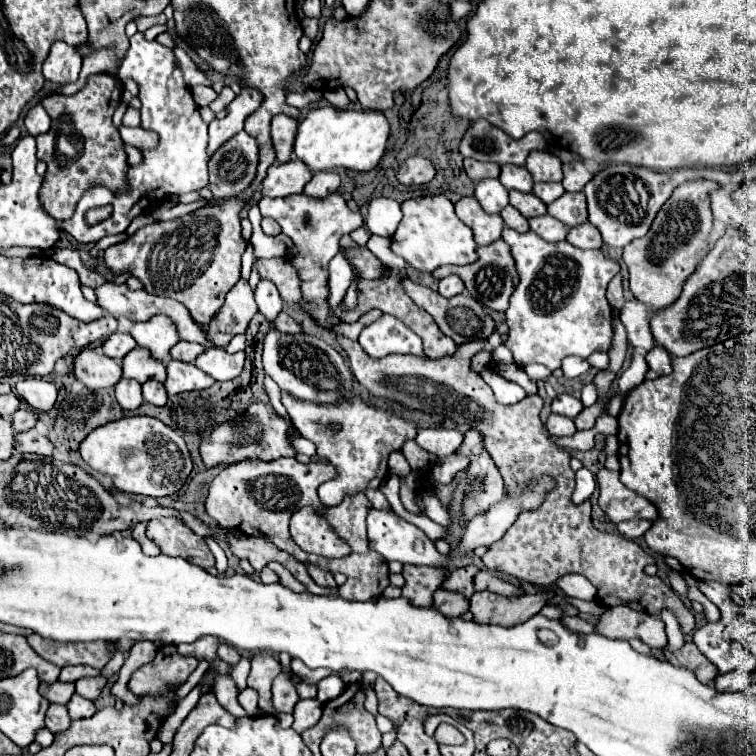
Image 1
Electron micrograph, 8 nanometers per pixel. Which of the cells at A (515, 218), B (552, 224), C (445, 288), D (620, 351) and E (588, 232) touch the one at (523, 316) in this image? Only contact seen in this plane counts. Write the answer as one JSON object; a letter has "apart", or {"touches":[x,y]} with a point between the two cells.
{"A":{"touches":[516,230]},"B":{"touches":[545,239]},"C":"apart","D":{"touches":[613,330]},"E":{"touches":[581,247]}}

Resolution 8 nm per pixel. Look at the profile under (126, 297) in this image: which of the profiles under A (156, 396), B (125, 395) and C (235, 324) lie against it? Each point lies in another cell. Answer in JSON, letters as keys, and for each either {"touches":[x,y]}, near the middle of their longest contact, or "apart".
{"A":"apart","B":"apart","C":{"touches":[205,335]}}

